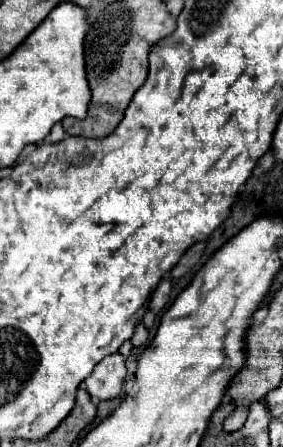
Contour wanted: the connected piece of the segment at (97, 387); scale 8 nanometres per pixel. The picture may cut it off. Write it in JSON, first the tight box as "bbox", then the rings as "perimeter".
{"bbox":[85,353,125,401],"perimeter":[[[115,353],[105,357],[93,373],[85,379],[85,389],[95,401],[107,401],[115,399],[121,393],[125,381],[125,359]]]}

